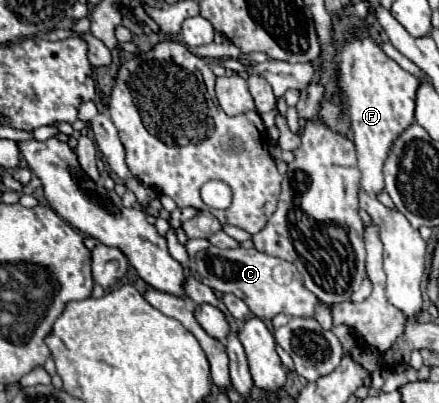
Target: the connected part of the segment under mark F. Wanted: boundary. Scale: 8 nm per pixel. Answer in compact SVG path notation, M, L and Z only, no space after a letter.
M371 36L361 40L347 40L339 50L341 66L341 94L349 106L349 120L353 130L353 142L357 150L357 168L361 172L361 188L369 194L385 190L383 184L383 162L395 138L415 122L415 92L419 78L405 72L397 62L385 56Z

